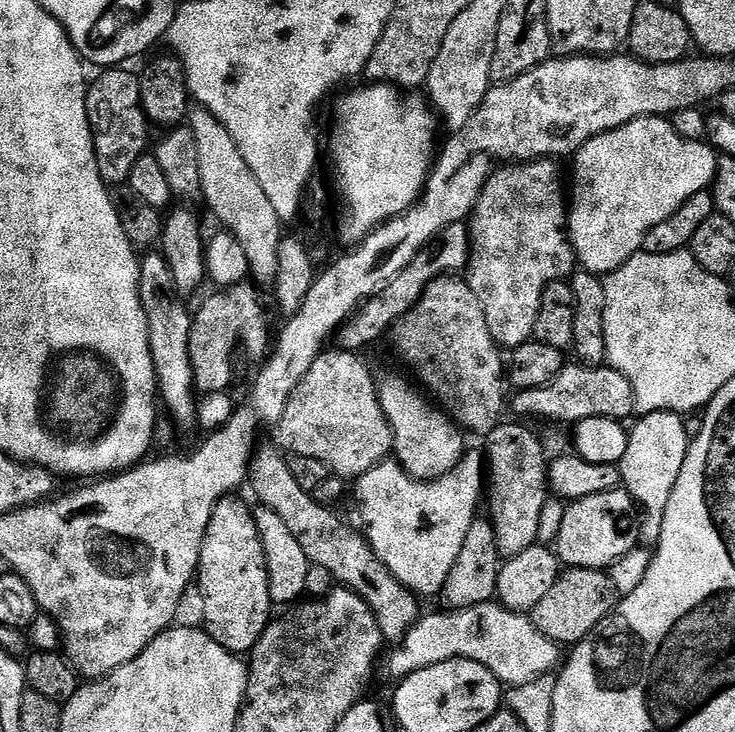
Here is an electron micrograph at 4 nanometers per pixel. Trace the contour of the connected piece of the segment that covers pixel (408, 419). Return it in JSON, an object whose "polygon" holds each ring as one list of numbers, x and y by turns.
{"polygon":[[388,376,384,381,381,379,378,384,380,406,392,431,392,452,396,463,405,474,416,480,437,480,463,458,465,433,451,416,441,411,419,387,416,388,411,388,400,376]]}

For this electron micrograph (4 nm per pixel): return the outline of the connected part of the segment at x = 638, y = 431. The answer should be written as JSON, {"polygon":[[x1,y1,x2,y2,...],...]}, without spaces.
{"polygon":[[658,411,645,413,640,422,629,431,626,453,619,462,621,485,633,501,640,507,644,506,646,518,639,519,637,523,637,547,655,549,663,540,665,511,671,505,672,492,679,483,682,466,688,457,690,434,686,432,685,420,679,413]]}

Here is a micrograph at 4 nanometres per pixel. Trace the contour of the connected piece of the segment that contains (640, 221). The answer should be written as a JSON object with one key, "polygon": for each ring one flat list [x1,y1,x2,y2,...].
{"polygon":[[645,116,642,119,634,119,626,126,615,128,612,131,603,132,601,135,590,139,574,154,574,178,572,180,572,196,570,192,570,205,568,208,568,233,569,243,572,245,579,265,587,272,592,272,599,276,605,276,616,269,620,269,630,257,635,256,641,251,644,245,645,236,650,229,660,222,664,222,670,215,674,214,678,207,682,206,686,199,693,197,694,194,707,191,715,182,718,173,719,155,712,146,706,142,696,142,686,140,670,124,665,117]]}

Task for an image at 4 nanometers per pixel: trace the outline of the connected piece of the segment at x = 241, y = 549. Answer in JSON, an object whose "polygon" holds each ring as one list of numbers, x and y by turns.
{"polygon":[[235,495,224,497,210,518,200,551,198,584,200,580,203,631,227,652,248,654,268,629,274,616,274,605,270,598,268,567,253,509,248,509,236,499]]}

